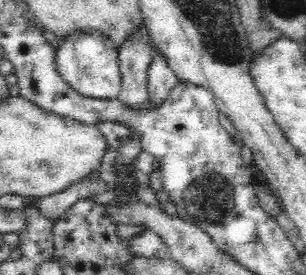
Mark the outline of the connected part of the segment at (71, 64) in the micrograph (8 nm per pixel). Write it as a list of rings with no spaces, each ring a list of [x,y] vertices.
[[[101,35],[73,36],[59,39],[59,48],[56,49],[56,66],[62,79],[84,97],[97,100],[110,100],[116,98],[122,89],[121,75],[118,66],[118,55],[112,40],[107,40]]]

